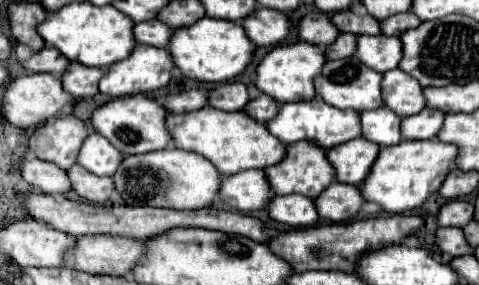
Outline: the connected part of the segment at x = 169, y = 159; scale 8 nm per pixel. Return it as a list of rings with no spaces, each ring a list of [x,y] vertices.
[[[179,148],[157,150],[151,154],[127,156],[117,168],[115,190],[129,206],[157,206],[175,210],[199,210],[213,204],[219,194],[221,174],[203,156]]]

